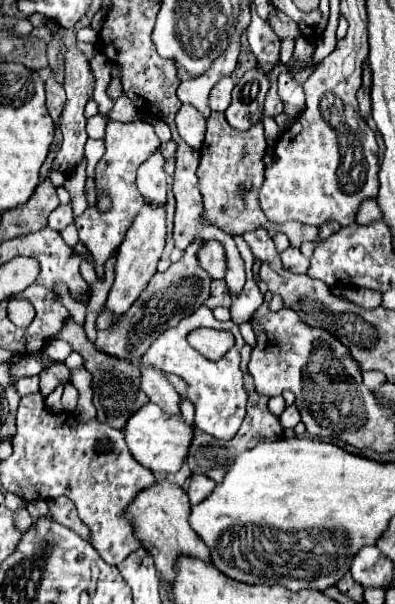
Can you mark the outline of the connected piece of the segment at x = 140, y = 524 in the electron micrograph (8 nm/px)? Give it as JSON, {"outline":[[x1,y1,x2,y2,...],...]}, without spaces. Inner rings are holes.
{"outline":[[159,481,153,487,141,491,135,501,129,505,129,519,133,521,135,535,143,541,143,547,153,555,157,573,161,581,171,587,177,575,177,563,181,557,193,557,209,563,209,547,205,547,203,539,189,527,189,499,179,485,169,481]]}

